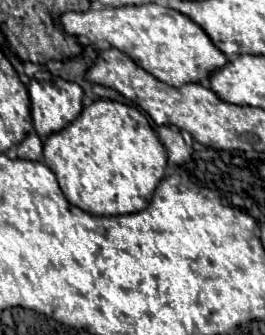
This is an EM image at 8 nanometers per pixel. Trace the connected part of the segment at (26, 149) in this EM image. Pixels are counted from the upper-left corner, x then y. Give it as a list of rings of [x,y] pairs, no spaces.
[[[30,132],[26,140],[18,146],[18,158],[22,160],[42,160],[42,140],[36,132]]]

